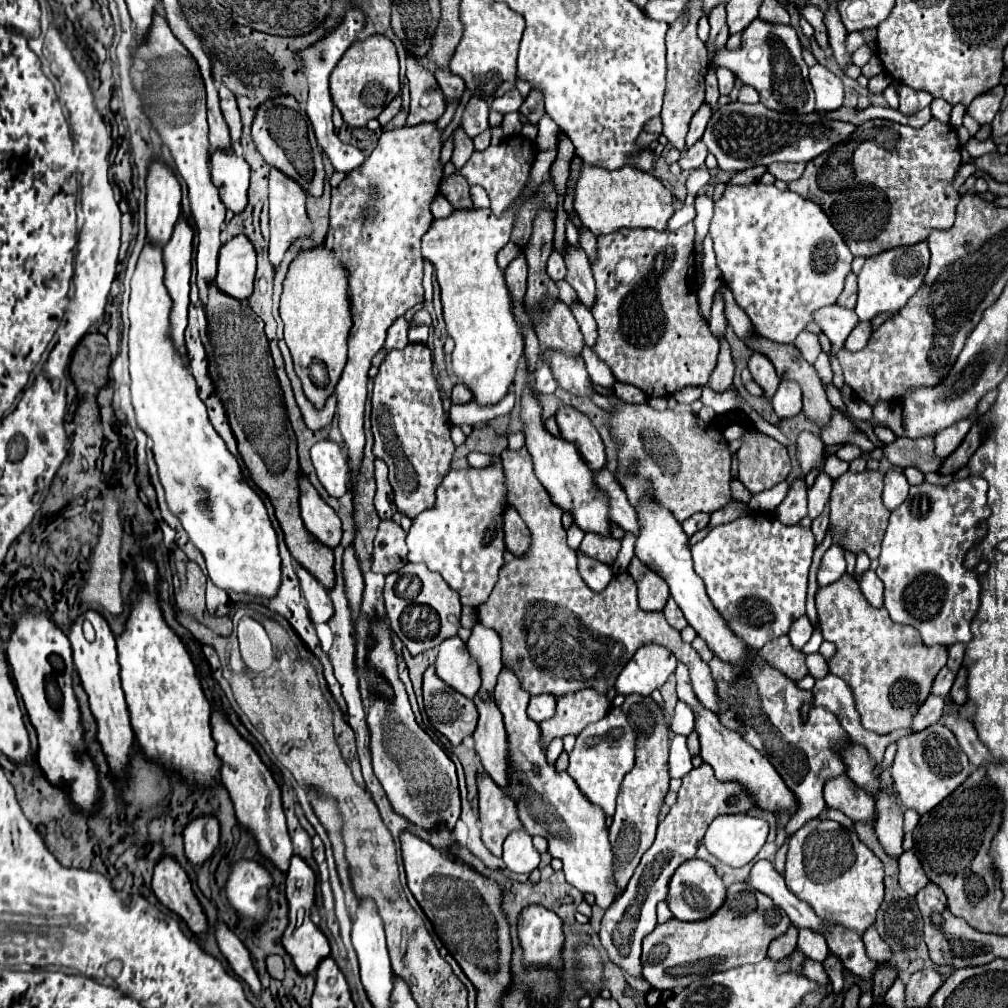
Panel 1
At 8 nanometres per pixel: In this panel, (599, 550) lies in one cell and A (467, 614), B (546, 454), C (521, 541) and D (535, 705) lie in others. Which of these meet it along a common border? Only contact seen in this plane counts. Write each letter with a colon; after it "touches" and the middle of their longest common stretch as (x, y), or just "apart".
A: apart
B: touches (597, 533)
C: apart
D: apart

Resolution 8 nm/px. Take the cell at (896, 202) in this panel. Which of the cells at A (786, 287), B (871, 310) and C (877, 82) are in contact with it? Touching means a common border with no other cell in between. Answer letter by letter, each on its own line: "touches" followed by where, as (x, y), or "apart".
A: touches (828, 218)
B: touches (896, 247)
C: apart

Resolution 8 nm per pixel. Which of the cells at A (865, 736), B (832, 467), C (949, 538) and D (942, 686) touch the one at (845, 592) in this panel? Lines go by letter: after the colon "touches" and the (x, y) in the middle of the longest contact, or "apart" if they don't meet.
A: touches (858, 711)
B: apart
C: touches (914, 628)
D: touches (934, 678)

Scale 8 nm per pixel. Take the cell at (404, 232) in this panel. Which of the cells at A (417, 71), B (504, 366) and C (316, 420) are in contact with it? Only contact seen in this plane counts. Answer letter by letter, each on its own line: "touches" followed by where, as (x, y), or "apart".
A: touches (420, 123)
B: touches (422, 237)
C: touches (335, 403)

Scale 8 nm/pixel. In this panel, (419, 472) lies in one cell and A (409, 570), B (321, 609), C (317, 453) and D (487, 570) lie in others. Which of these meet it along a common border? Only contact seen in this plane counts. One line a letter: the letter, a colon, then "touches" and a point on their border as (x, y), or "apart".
A: apart
B: apart
C: apart
D: touches (435, 495)

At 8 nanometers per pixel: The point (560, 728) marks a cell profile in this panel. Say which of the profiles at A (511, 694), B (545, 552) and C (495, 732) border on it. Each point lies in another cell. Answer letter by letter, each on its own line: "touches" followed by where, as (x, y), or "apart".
A: touches (541, 736)
B: touches (581, 690)
C: apart

